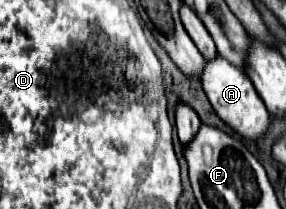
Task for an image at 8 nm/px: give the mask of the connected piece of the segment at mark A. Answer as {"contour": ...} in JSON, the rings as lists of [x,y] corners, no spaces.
{"contour":[[[217,54],[211,60],[205,60],[205,68],[201,72],[201,86],[213,106],[213,110],[219,114],[219,118],[229,124],[233,130],[237,130],[243,138],[257,140],[269,126],[269,112],[263,104],[263,100],[257,96],[257,90],[253,88],[253,82],[249,76],[225,60],[221,54]]]}

